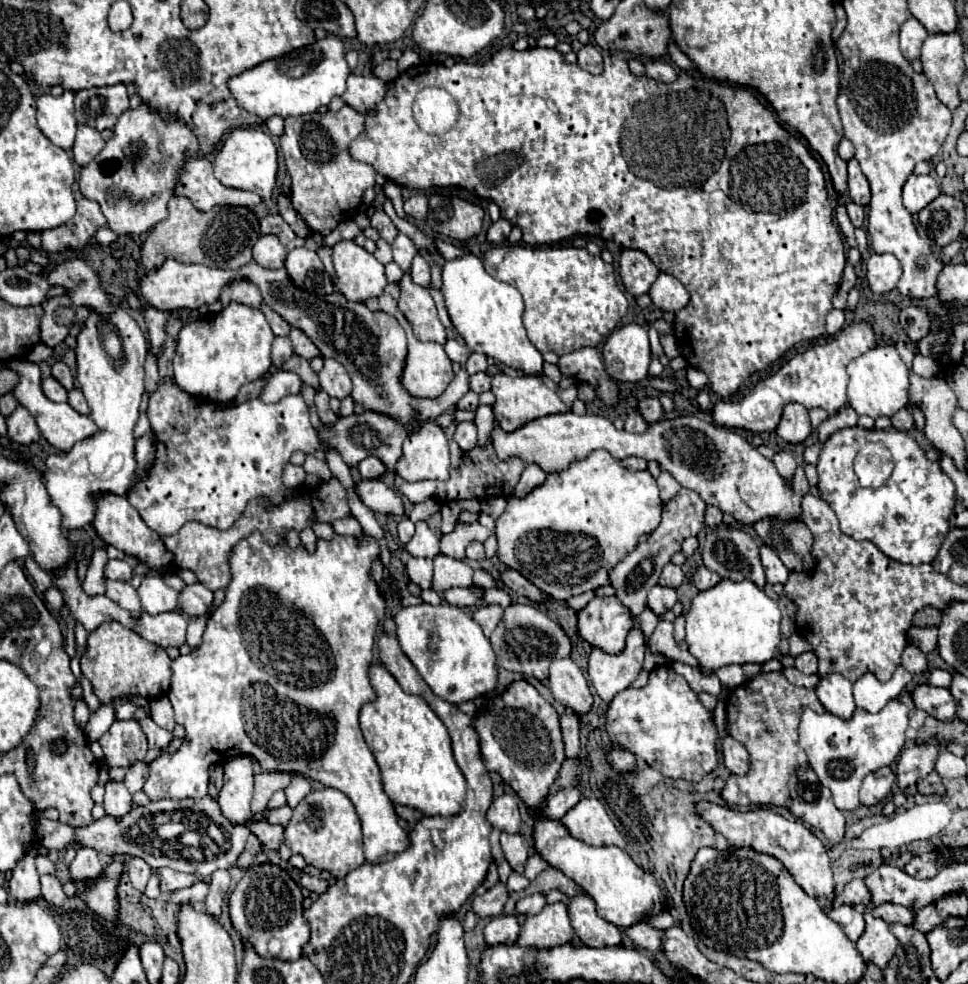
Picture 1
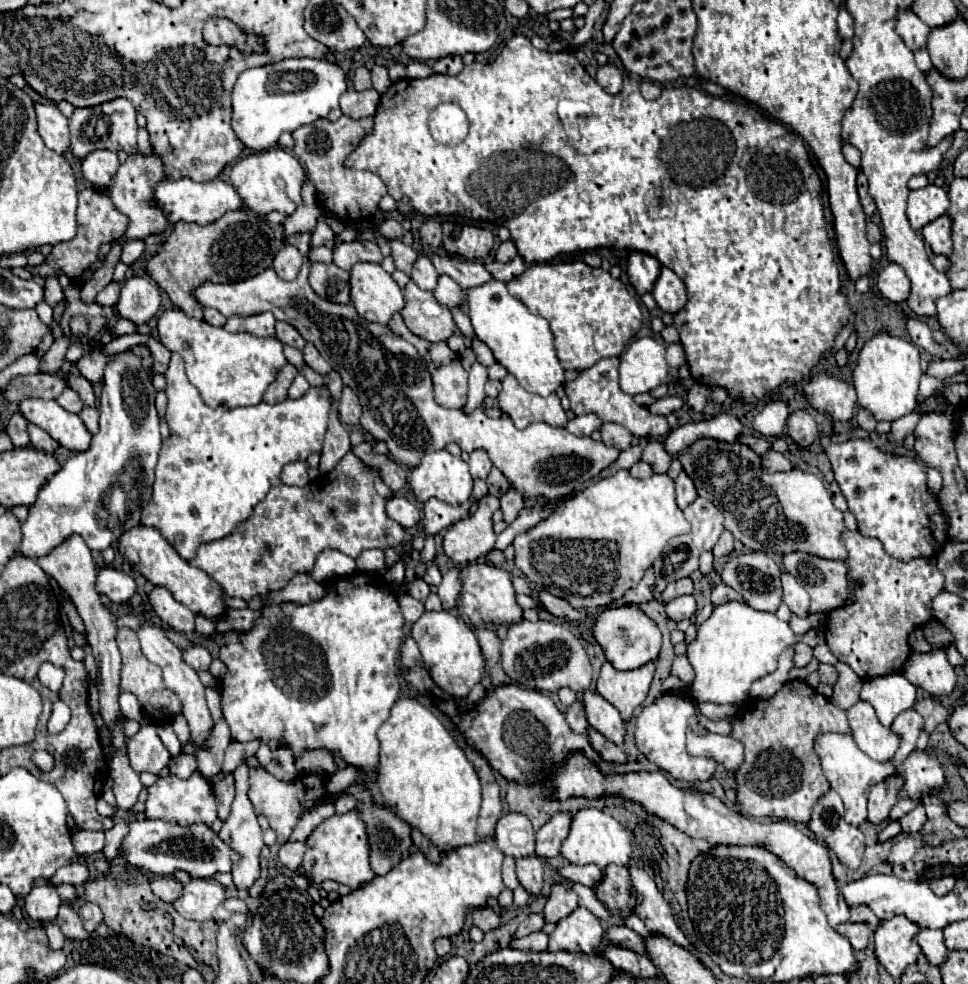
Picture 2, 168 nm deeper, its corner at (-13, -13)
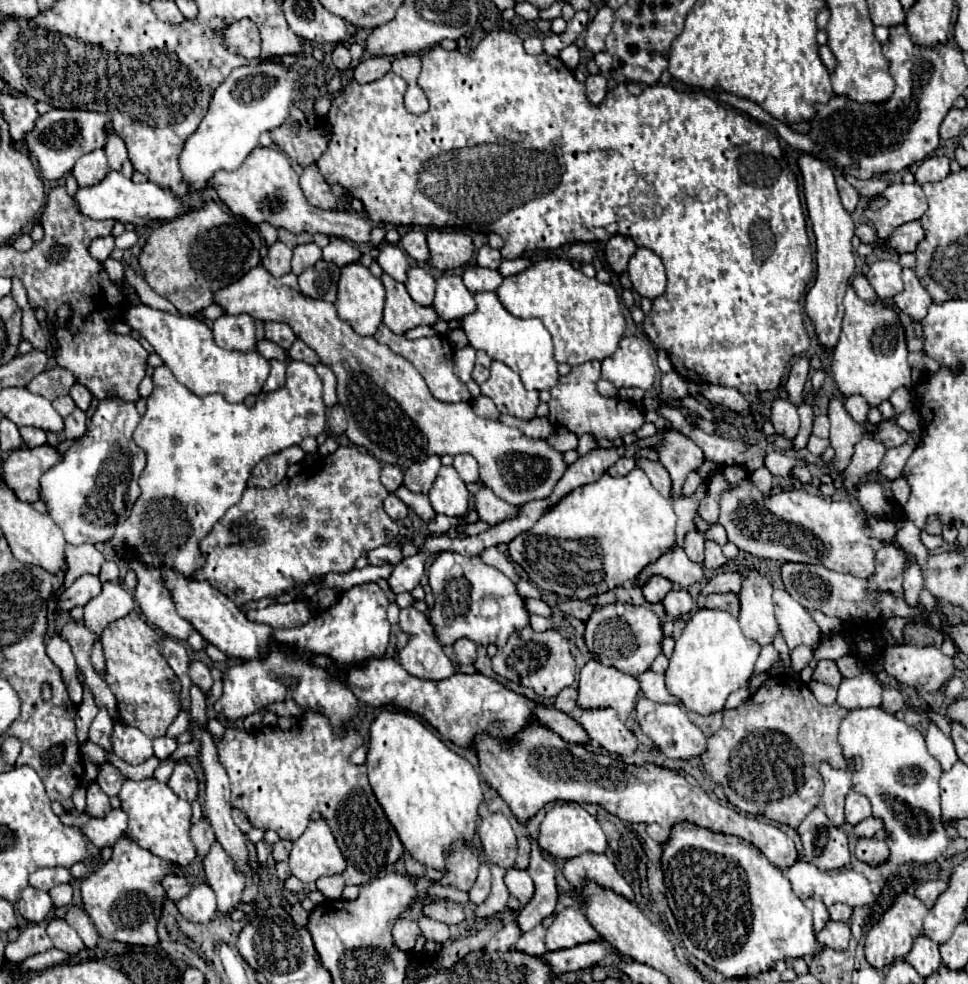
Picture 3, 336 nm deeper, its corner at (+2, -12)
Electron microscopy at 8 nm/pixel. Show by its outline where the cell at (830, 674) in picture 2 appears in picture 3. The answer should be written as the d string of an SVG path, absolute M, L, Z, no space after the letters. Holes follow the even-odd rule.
M820 661L816 665L816 669L814 669L814 677L812 679L822 681L822 683L832 685L832 687L838 687L840 681L842 681L842 675L840 675L840 671L838 671L834 661Z

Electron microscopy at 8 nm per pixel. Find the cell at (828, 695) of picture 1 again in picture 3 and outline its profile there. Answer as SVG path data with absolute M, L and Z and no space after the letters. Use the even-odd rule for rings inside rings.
M870 707L848 713L840 723L838 743L844 759L858 757L862 761L858 773L852 775L852 789L866 795L872 803L872 817L884 821L890 861L894 865L928 865L942 857L950 843L940 811L938 779L942 767L926 751L924 735L906 721L896 719L892 713Z

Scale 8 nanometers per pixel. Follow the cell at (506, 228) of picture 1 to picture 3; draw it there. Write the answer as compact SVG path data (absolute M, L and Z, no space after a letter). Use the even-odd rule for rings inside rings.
M484 245L478 255L476 255L476 261L480 267L488 267L488 269L498 269L500 263L502 263L502 257L500 257L500 251L498 249L492 249L490 245Z

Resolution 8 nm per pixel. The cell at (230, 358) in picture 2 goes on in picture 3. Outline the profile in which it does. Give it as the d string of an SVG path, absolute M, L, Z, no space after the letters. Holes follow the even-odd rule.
M148 305L128 307L126 323L136 329L164 359L164 365L176 375L180 383L184 383L196 395L220 393L230 403L242 403L246 395L258 395L262 385L270 373L268 359L258 355L254 349L248 353L228 351L214 343L212 331L196 319L170 315Z

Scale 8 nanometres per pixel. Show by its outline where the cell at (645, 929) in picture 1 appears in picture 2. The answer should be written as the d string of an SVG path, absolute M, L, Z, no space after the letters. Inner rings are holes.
M613 926L605 932L603 940L611 940L613 944L623 944L623 948L631 948L633 952L647 954L645 938L627 926Z

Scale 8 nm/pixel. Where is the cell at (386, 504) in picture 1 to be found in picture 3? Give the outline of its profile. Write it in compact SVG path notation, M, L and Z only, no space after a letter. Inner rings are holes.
M390 493L384 501L384 509L392 519L404 519L408 515L408 505L402 503L394 493Z

